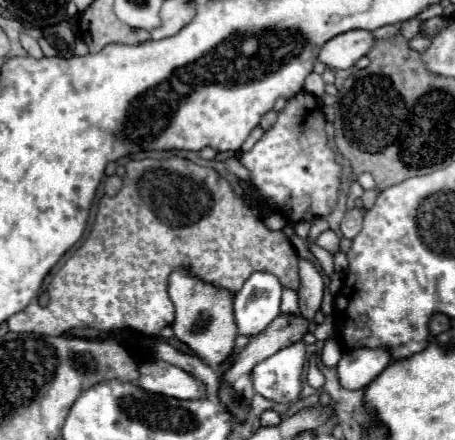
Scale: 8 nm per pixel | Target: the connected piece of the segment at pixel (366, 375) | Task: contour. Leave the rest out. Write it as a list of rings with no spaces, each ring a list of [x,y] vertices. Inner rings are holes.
[[[358,348],[342,354],[338,362],[340,384],[348,390],[368,386],[388,364],[392,356],[388,348]]]

